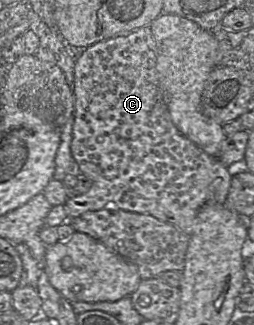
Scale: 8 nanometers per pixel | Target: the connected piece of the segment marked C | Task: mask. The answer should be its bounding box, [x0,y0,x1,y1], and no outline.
[64,26,231,235]

